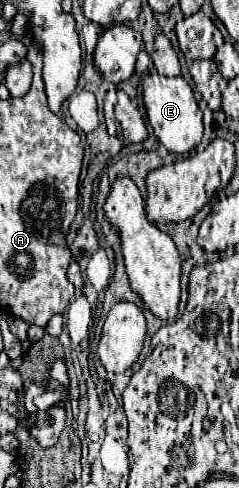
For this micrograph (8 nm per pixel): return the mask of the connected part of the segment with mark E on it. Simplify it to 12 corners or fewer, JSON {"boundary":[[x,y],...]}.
{"boundary":[[151,71],[143,101],[155,137],[189,153],[203,137],[203,113],[179,77]]}

